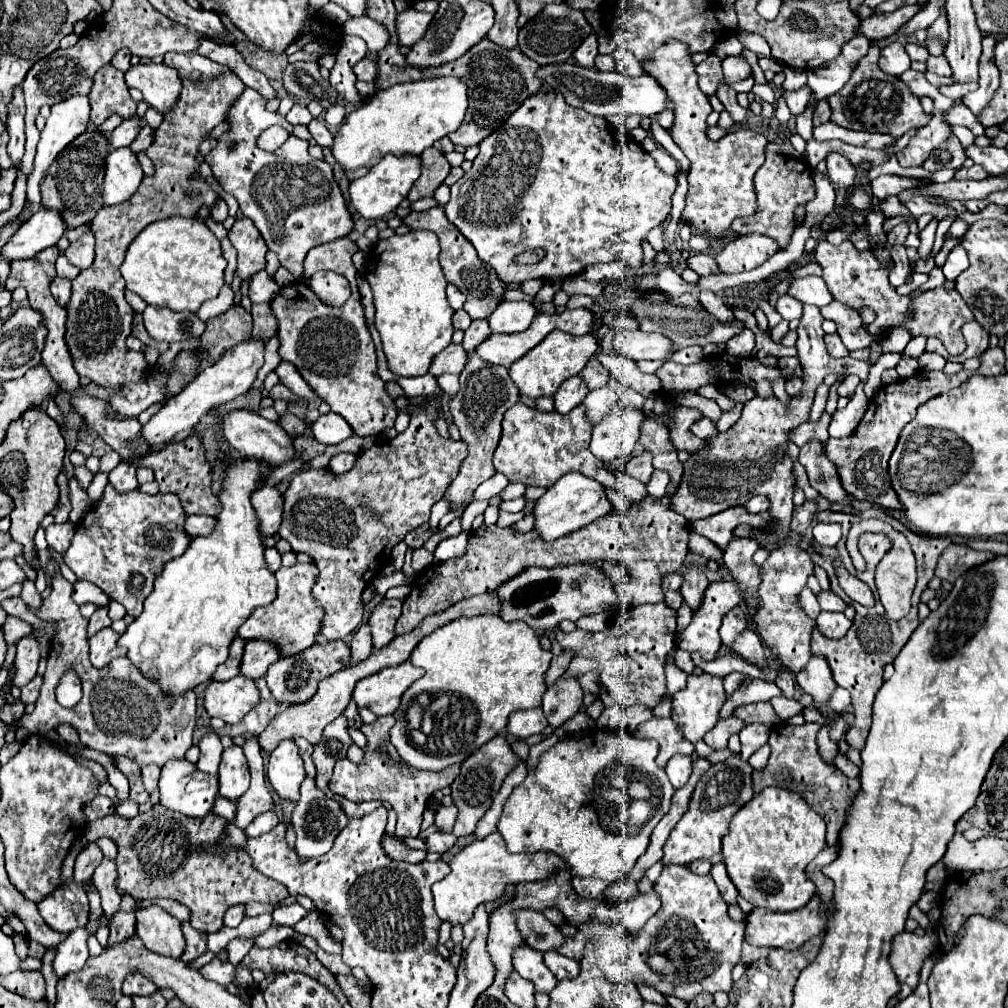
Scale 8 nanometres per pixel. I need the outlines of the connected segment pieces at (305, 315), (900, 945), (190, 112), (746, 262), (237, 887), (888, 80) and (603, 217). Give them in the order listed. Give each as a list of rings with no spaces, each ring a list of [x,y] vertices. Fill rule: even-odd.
[[[347,237],[311,249],[303,261],[303,279],[281,287],[275,299],[271,301],[271,309],[279,323],[277,337],[281,341],[281,359],[297,367],[309,387],[325,403],[331,405],[331,411],[343,415],[347,423],[351,423],[355,435],[367,437],[377,435],[385,427],[395,425],[397,405],[387,395],[385,381],[377,375],[375,343],[365,321],[363,303],[355,281],[357,271],[351,261],[355,251],[357,245]],[[321,269],[341,273],[349,279],[351,297],[343,307],[325,305],[309,287],[309,277]]]
[[[927,927],[923,937],[909,933],[909,931],[895,935],[893,945],[891,945],[889,963],[901,983],[907,983],[911,989],[917,987],[919,969],[925,957],[933,951],[935,943],[939,943],[939,937],[933,927]]]
[[[225,73],[219,79],[213,79],[213,81],[207,81],[207,83],[195,83],[195,81],[183,79],[183,91],[179,95],[179,101],[177,101],[175,109],[163,117],[163,123],[155,131],[153,145],[145,151],[151,157],[151,161],[155,163],[155,175],[145,177],[131,199],[127,199],[125,203],[119,203],[119,205],[103,207],[103,211],[99,211],[97,217],[91,221],[91,231],[93,231],[95,241],[97,241],[95,243],[95,263],[89,269],[81,271],[73,279],[73,295],[71,295],[71,301],[67,305],[67,335],[65,335],[71,357],[73,357],[73,365],[79,371],[81,377],[89,377],[91,381],[95,381],[101,387],[121,389],[127,383],[133,383],[135,379],[147,375],[149,363],[145,361],[145,355],[135,353],[135,351],[127,349],[127,345],[125,345],[125,339],[131,333],[133,309],[123,297],[125,283],[123,283],[123,275],[121,275],[119,267],[123,263],[123,257],[125,257],[125,251],[127,251],[129,243],[147,225],[151,225],[155,221],[161,221],[161,219],[169,219],[169,217],[197,217],[199,209],[203,205],[211,209],[211,203],[221,199],[211,189],[207,179],[197,175],[199,173],[199,161],[195,157],[199,153],[199,145],[207,139],[207,135],[219,123],[223,123],[227,119],[227,111],[231,109],[231,103],[235,103],[235,99],[239,97],[239,93],[243,93],[243,89],[245,89],[245,85],[235,73]]]
[[[749,233],[727,243],[727,247],[715,257],[723,273],[751,271],[765,263],[773,253],[779,251],[775,239],[759,233]]]
[[[157,803],[133,819],[123,819],[115,813],[97,819],[85,827],[85,837],[89,841],[109,837],[117,843],[117,889],[121,893],[131,893],[135,899],[175,899],[191,909],[191,925],[197,931],[213,933],[223,929],[223,915],[231,905],[251,901],[281,903],[289,895],[281,883],[255,871],[245,851],[229,851],[229,855],[197,853],[197,845],[215,843],[223,827],[225,821],[213,813],[193,819]]]
[[[873,45],[871,51],[859,61],[857,69],[853,71],[845,87],[827,99],[833,111],[831,121],[835,121],[837,125],[845,129],[887,133],[897,139],[913,127],[923,127],[931,117],[923,113],[919,97],[911,93],[907,83],[903,83],[899,77],[885,75],[879,69],[877,59],[879,59],[879,47]]]
[[[541,91],[541,93],[535,93],[529,99],[525,99],[525,103],[503,123],[503,127],[499,127],[497,131],[493,131],[489,137],[485,137],[479,143],[479,149],[481,151],[475,157],[473,167],[455,185],[451,185],[451,201],[445,205],[445,213],[447,213],[447,219],[473,243],[473,247],[479,253],[479,259],[485,261],[487,265],[491,265],[503,283],[521,285],[523,281],[529,281],[529,279],[565,281],[565,279],[571,279],[571,277],[583,273],[585,267],[591,263],[609,263],[609,261],[623,261],[629,267],[637,269],[643,265],[641,241],[647,237],[647,231],[657,227],[659,223],[663,223],[667,219],[667,215],[671,213],[671,195],[677,187],[675,177],[661,171],[657,167],[657,163],[653,161],[653,157],[639,143],[635,143],[635,139],[629,133],[615,129],[603,117],[595,117],[583,109],[575,109],[575,107],[567,105],[563,95],[559,95],[555,91]],[[533,249],[545,251],[545,257],[539,263],[523,265],[523,263],[515,261],[517,255],[521,255],[525,251],[533,251]]]

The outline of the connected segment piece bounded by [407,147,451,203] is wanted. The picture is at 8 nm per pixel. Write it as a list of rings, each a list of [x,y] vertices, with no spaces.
[[[429,147],[427,151],[423,151],[423,155],[419,155],[419,159],[421,159],[421,177],[413,183],[413,187],[407,195],[407,199],[411,203],[421,197],[433,197],[435,187],[439,187],[451,171],[449,161],[435,147]]]

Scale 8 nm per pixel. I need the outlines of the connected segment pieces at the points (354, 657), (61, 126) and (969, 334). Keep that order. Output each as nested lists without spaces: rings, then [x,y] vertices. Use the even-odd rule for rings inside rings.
[[[361,625],[355,635],[353,635],[353,641],[351,641],[351,663],[359,663],[363,659],[367,659],[373,651],[373,643],[371,643],[371,629],[369,625]]]
[[[69,97],[57,105],[51,107],[51,115],[47,117],[45,129],[41,131],[41,141],[37,145],[37,155],[35,155],[35,165],[33,171],[27,177],[27,201],[31,205],[41,205],[41,191],[39,191],[39,183],[45,179],[47,169],[51,167],[51,163],[55,161],[55,157],[63,151],[65,145],[69,145],[79,133],[83,133],[87,129],[89,123],[89,99],[87,97]]]
[[[973,321],[973,323],[965,323],[963,325],[963,337],[967,341],[967,351],[965,351],[965,359],[969,357],[979,357],[987,347],[989,347],[989,335]]]

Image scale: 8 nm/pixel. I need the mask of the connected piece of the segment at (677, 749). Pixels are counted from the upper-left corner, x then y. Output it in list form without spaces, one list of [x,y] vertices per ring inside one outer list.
[[[649,719],[641,723],[635,731],[633,737],[637,739],[655,739],[659,743],[659,755],[657,755],[657,765],[663,769],[667,761],[675,753],[693,753],[693,745],[681,737],[677,731],[677,725],[671,723],[671,719]]]

